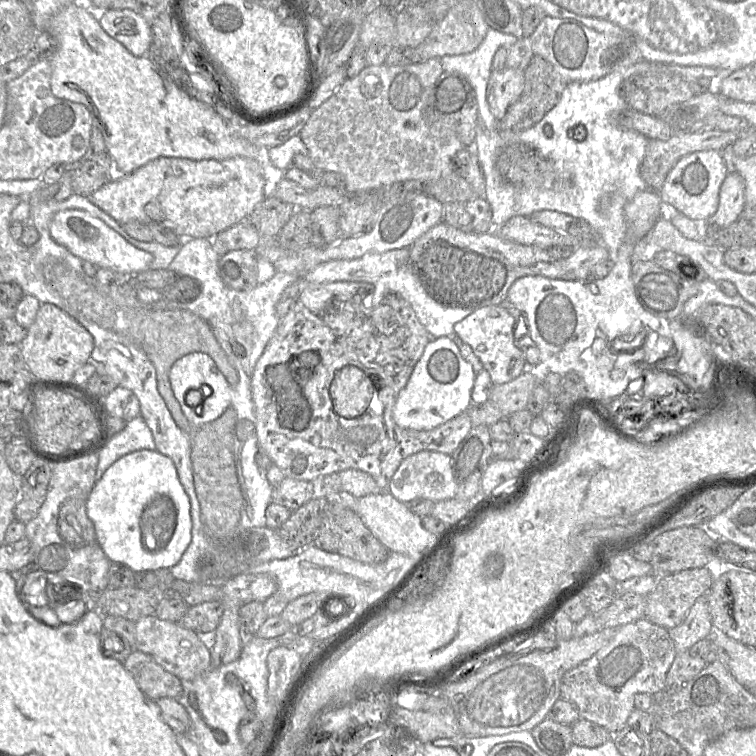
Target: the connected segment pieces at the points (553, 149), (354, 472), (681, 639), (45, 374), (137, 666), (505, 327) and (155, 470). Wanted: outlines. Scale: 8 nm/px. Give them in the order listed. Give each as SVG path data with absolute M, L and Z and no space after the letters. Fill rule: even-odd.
M489 28L484 40L474 51L462 55L446 55L440 58L443 70L454 71L464 75L476 94L478 117L474 147L477 151L485 181L484 198L492 210L492 231L497 231L515 216L529 217L534 212L542 210L557 211L587 222L596 232L598 242L608 249L609 259L614 263L620 246L627 239L627 227L624 216L625 204L636 193L649 189L640 174L640 165L649 139L622 124L622 116L630 108L621 95L621 86L627 78L645 74L655 64L663 63L650 63L642 60L631 66L611 72L598 80L569 83L564 89L559 102L536 125L523 131L502 130L498 126L498 120L489 109L486 91L496 51L501 47L509 49L517 40L518 38L511 34ZM513 144L527 145L540 155L550 159L556 165L556 171L559 175L558 187L553 187L553 189L527 188L505 181L497 168L496 162L499 154L506 147Z
M346 469L321 477L318 486L328 486L346 491L356 498L381 492L374 478L358 469Z
M704 595L697 599L685 620L669 630L676 654L688 651L698 641L709 638L713 629L708 598Z
M43 303L19 345L24 361L32 375L46 379L69 380L81 366L90 362L94 339L65 311L54 304Z
M133 650L123 666L151 700L165 697L178 700L183 693L181 679L166 671L148 654Z
M501 305L484 306L454 325L453 338L468 344L489 372L493 384L501 385L519 377L526 362L524 353L515 344L515 326L516 319L506 308Z
M138 450L115 461L96 481L87 500L86 512L94 525L96 542L110 562L124 564L134 572L155 571L176 565L191 541L190 500L174 462L157 450Z

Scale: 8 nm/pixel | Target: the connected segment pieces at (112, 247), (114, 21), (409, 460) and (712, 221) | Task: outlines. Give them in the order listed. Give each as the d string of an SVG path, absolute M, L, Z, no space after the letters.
M61 210L53 216L49 229L56 243L66 247L82 261L91 262L98 267L110 268L128 277L150 270L153 261L150 253L136 248L102 220L91 216L86 211Z
M129 9L108 10L97 15L103 30L131 54L141 57L152 42L151 28L144 17Z
M422 450L408 456L402 460L392 476L387 492L403 503L414 499L429 499L438 502L455 498L456 482L452 472L450 455L437 451Z
M737 172L728 173L719 192L717 211L707 222L709 225L728 227L745 208L745 182Z

